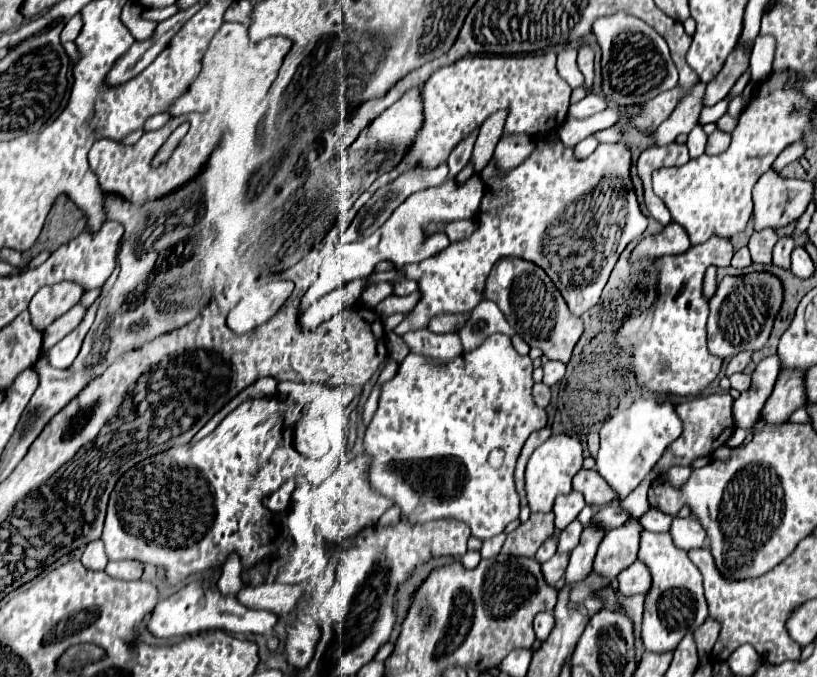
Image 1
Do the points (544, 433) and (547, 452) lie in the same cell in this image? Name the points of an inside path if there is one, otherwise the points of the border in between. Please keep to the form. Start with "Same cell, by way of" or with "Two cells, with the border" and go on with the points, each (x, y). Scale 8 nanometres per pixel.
Two cells, with the border (533, 452), (541, 444), (543, 444), (543, 442), (546, 442), (553, 435), (554, 432)

